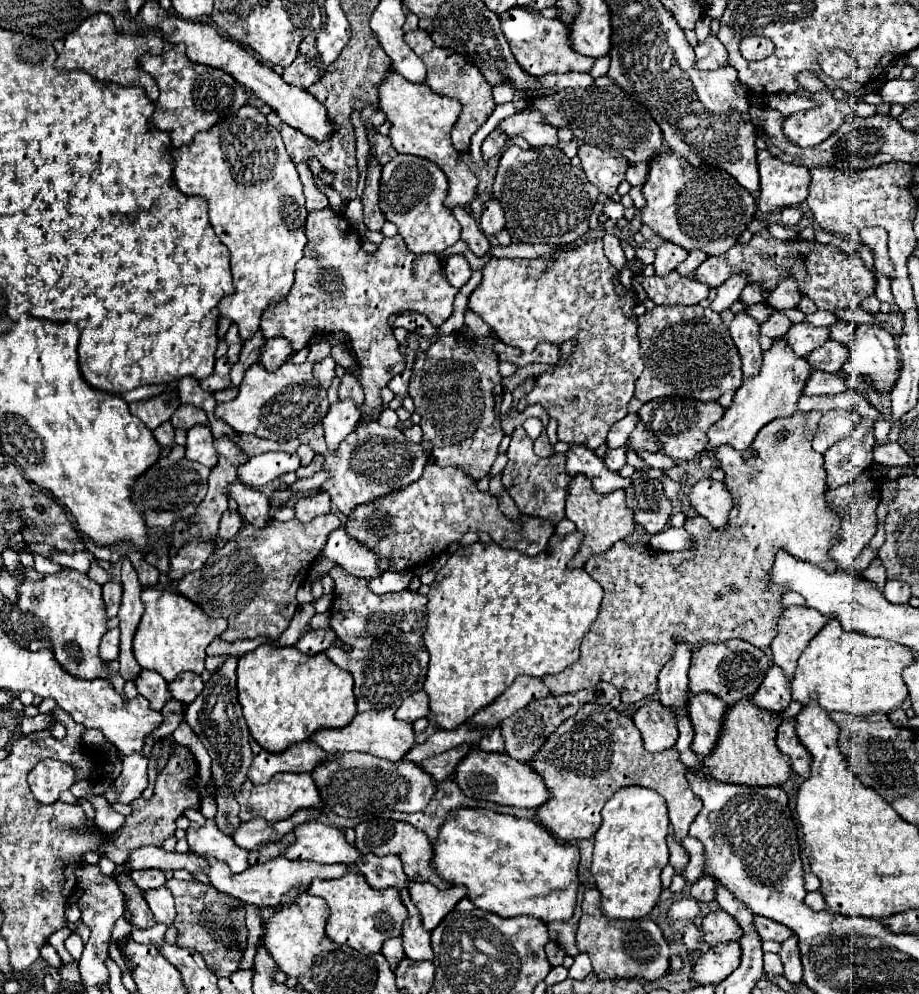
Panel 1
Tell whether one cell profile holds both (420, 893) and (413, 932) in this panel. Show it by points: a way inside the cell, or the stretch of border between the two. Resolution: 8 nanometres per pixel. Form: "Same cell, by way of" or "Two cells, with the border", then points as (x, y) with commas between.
Two cells, with the border (408, 887), (411, 900), (413, 901), (413, 904), (419, 909), (421, 922), (423, 923), (423, 928), (431, 933)

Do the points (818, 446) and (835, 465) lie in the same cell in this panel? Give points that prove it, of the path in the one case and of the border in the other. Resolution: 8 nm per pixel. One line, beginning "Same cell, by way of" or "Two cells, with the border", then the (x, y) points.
Two cells, with the border (824, 455), (833, 444), (848, 438), (853, 428), (856, 428), (862, 419)

